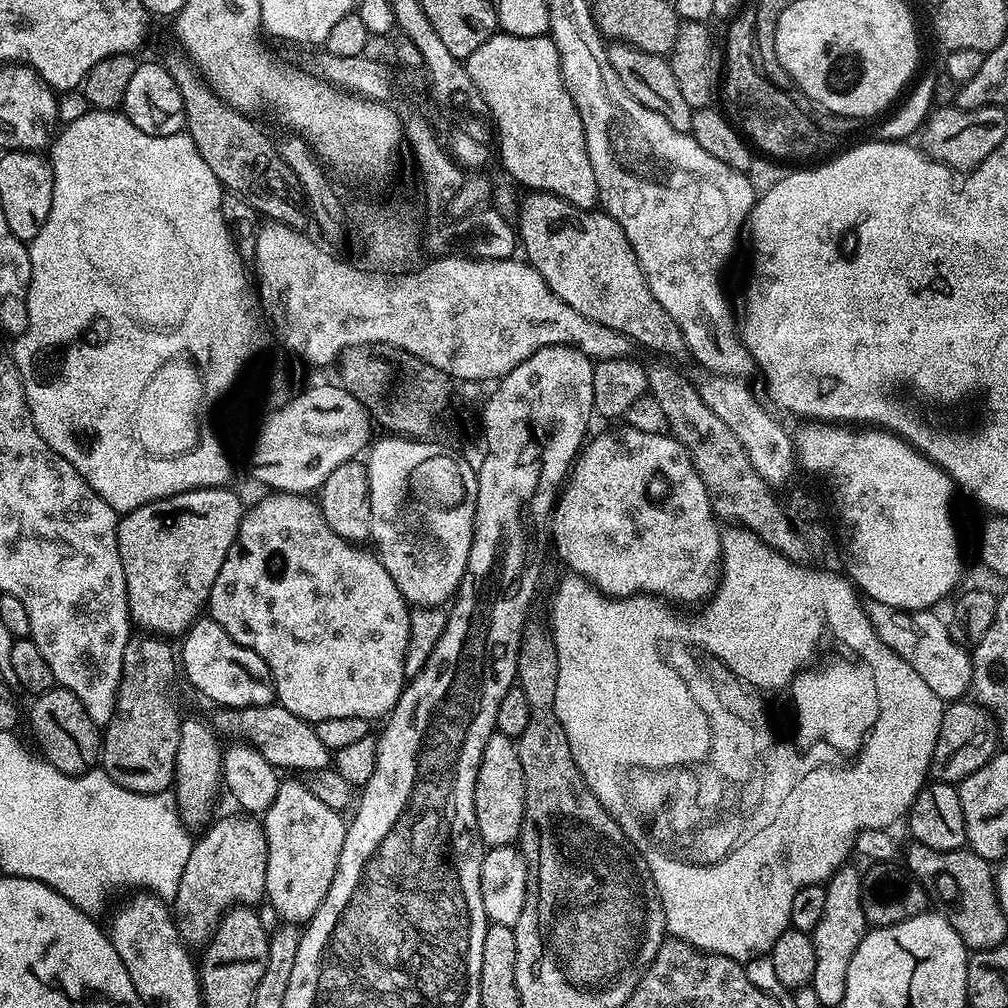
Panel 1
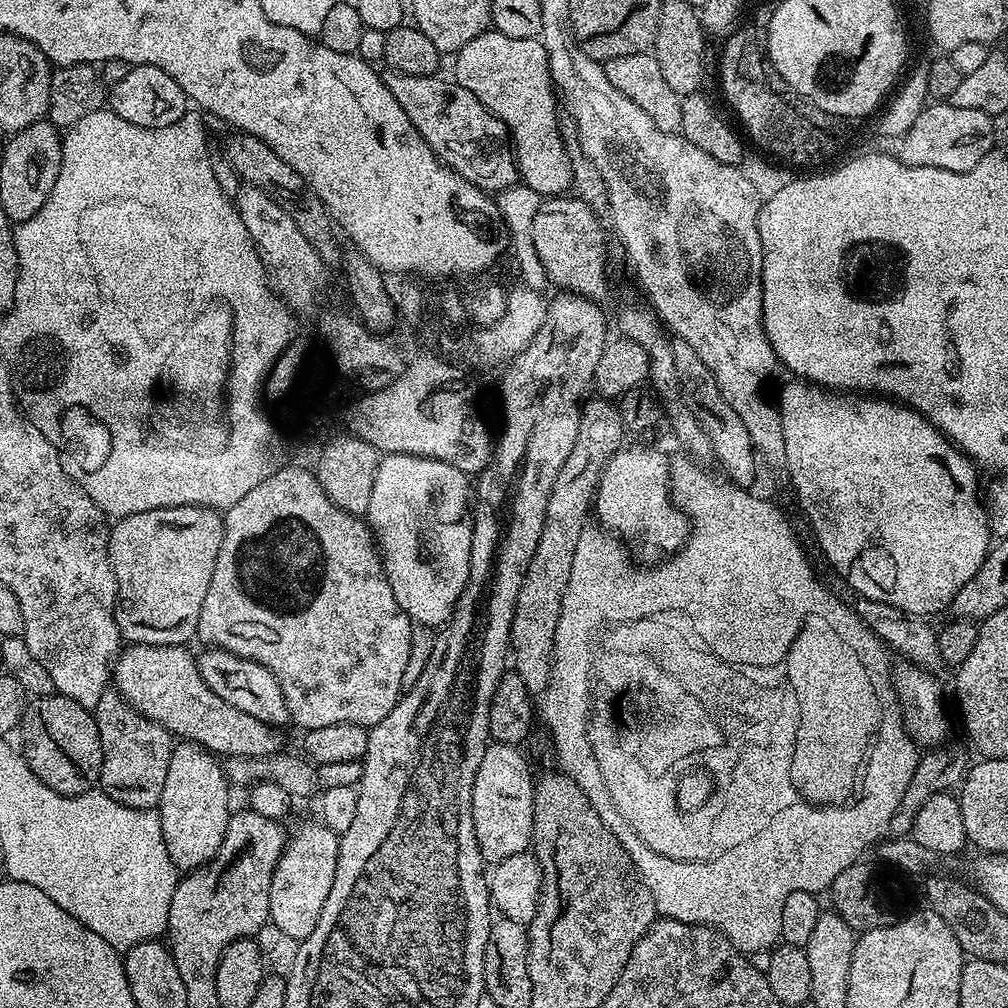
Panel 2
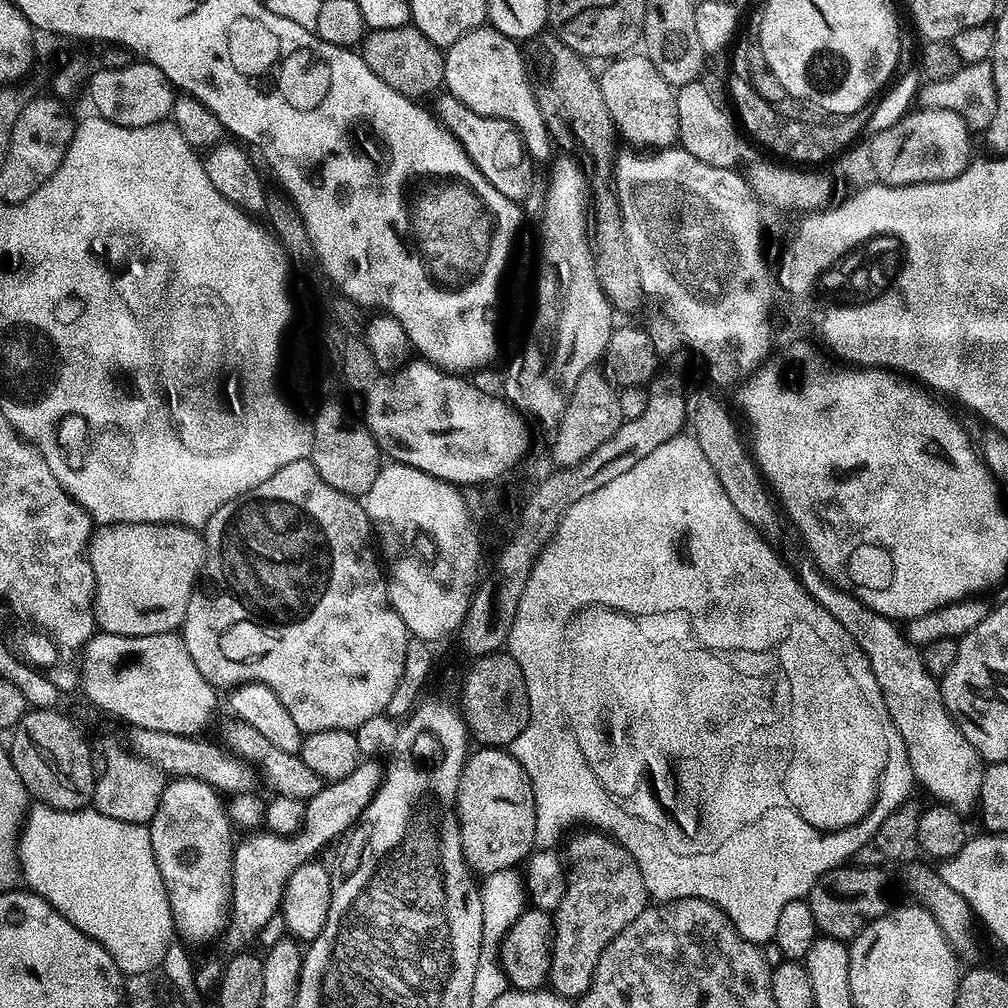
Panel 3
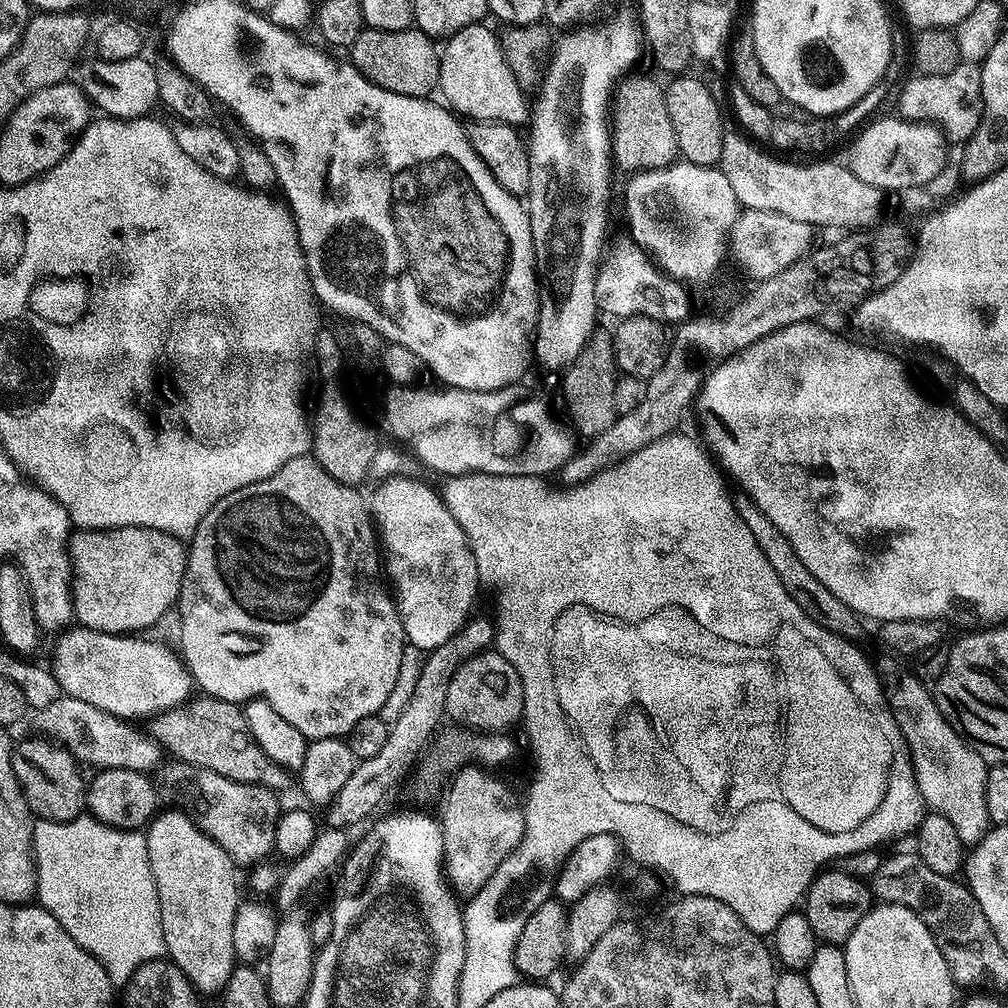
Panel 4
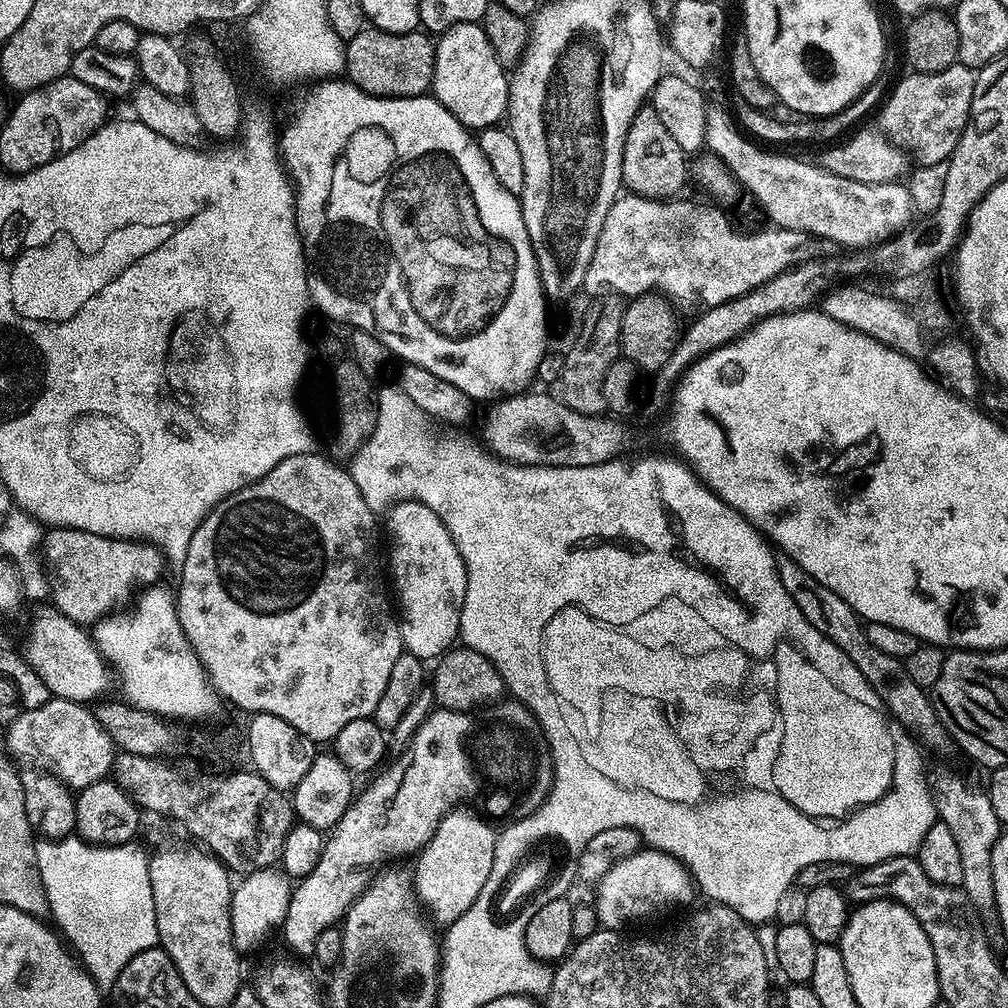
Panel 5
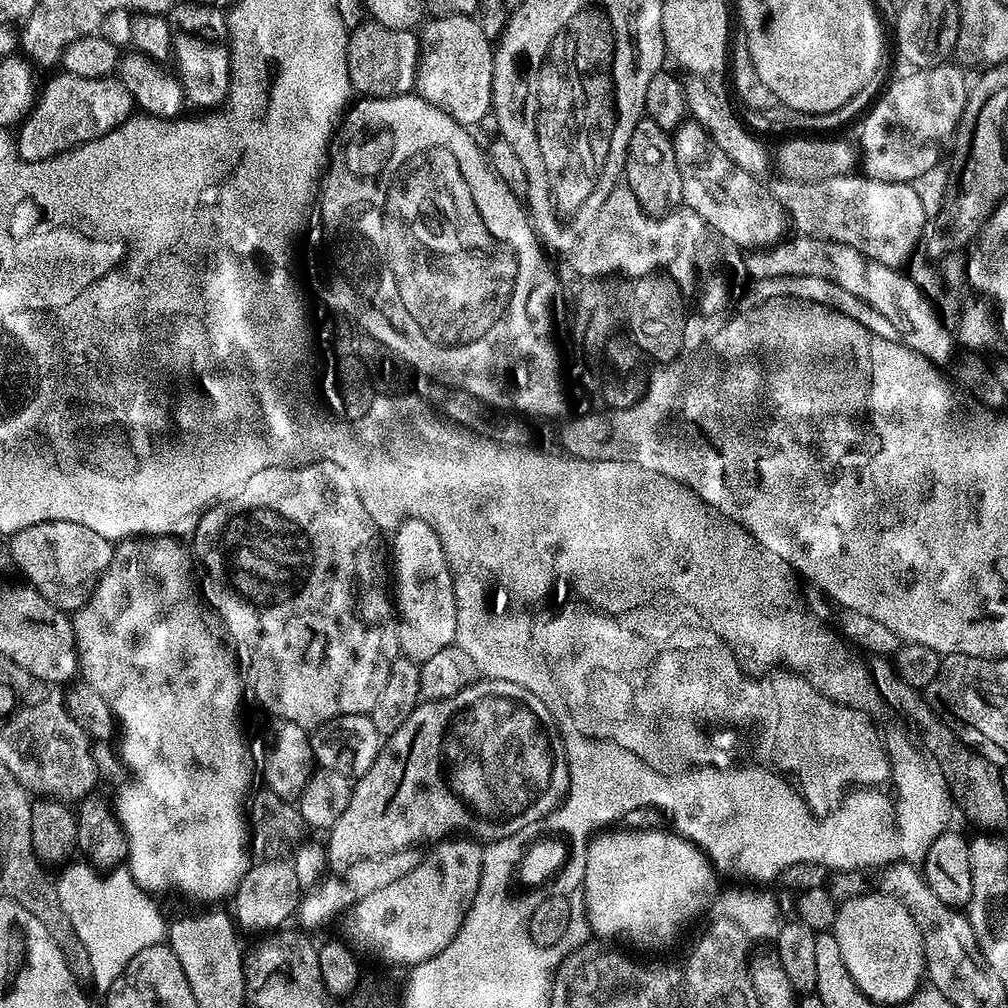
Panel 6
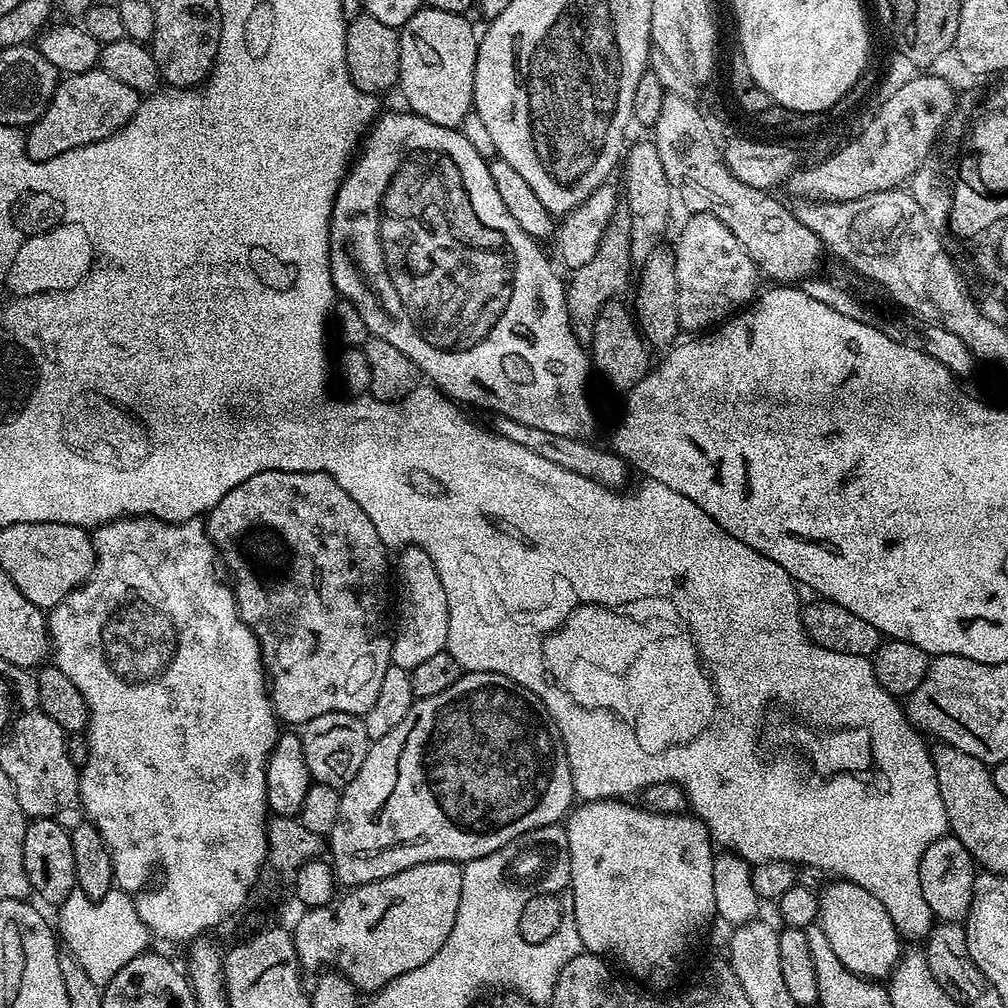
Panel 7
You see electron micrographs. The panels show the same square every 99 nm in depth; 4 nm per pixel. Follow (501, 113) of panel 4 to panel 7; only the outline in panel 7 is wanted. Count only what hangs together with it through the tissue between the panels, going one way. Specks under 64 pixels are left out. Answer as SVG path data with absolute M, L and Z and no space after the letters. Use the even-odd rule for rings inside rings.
M422 6L414 13L400 33L400 78L398 92L404 95L409 109L417 116L426 118L438 126L459 129L460 123L473 111L472 95L474 94L474 66L476 65L476 45L478 32L472 29L467 15L458 12L447 12L437 8Z

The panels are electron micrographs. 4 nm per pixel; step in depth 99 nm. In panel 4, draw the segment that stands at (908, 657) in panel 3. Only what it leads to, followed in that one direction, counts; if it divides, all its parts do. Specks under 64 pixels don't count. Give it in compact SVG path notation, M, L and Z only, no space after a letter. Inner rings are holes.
M890 669L883 673L882 688L896 725L910 745L914 778L925 805L954 825L965 846L977 844L990 830L984 797L989 765L946 722L936 705L933 689L918 679L915 671Z

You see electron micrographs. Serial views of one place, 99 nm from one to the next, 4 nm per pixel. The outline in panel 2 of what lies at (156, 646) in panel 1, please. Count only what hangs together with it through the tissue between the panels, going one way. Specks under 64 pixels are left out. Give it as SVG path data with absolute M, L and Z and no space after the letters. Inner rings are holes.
M115 690L106 691L102 698L98 698L94 715L102 746L99 787L110 798L114 798L114 802L122 802L122 806L155 809L162 798L166 772L170 767L174 745L172 733L134 710L134 706L125 702L123 696Z

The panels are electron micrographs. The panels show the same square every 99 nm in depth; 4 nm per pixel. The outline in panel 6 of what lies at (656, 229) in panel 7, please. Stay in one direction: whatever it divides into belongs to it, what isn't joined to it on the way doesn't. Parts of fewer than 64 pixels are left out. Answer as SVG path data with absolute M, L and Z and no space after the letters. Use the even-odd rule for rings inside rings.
M642 118L630 134L628 153L624 159L623 179L638 202L649 214L663 214L672 211L682 200L681 175L675 161L673 137L658 126L658 122Z

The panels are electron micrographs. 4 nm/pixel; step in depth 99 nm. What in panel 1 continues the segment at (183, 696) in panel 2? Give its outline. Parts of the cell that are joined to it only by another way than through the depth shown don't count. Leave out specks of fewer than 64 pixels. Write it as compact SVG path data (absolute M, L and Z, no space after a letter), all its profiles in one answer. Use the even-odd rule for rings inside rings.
M279 702L266 706L250 706L249 708L221 707L213 714L211 723L215 731L228 742L239 742L262 754L266 762L270 762L277 770L284 768L304 768L310 773L316 768L327 768L330 764L330 749L318 742L315 727L308 721L290 714Z

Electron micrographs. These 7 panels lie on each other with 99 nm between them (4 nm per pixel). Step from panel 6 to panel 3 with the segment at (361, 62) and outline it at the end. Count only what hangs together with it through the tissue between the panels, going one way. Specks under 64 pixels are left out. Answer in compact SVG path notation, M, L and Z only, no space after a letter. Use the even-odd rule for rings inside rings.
M411 23L406 26L398 26L394 30L371 30L364 36L362 41L362 55L366 66L370 66L370 70L374 70L374 74L378 74L378 78L382 78L382 82L386 82L386 86L390 86L394 90L398 90L398 94L420 98L423 92L435 93L444 82L444 52L436 47L434 42L430 42L430 38L426 38L426 34L422 34Z

